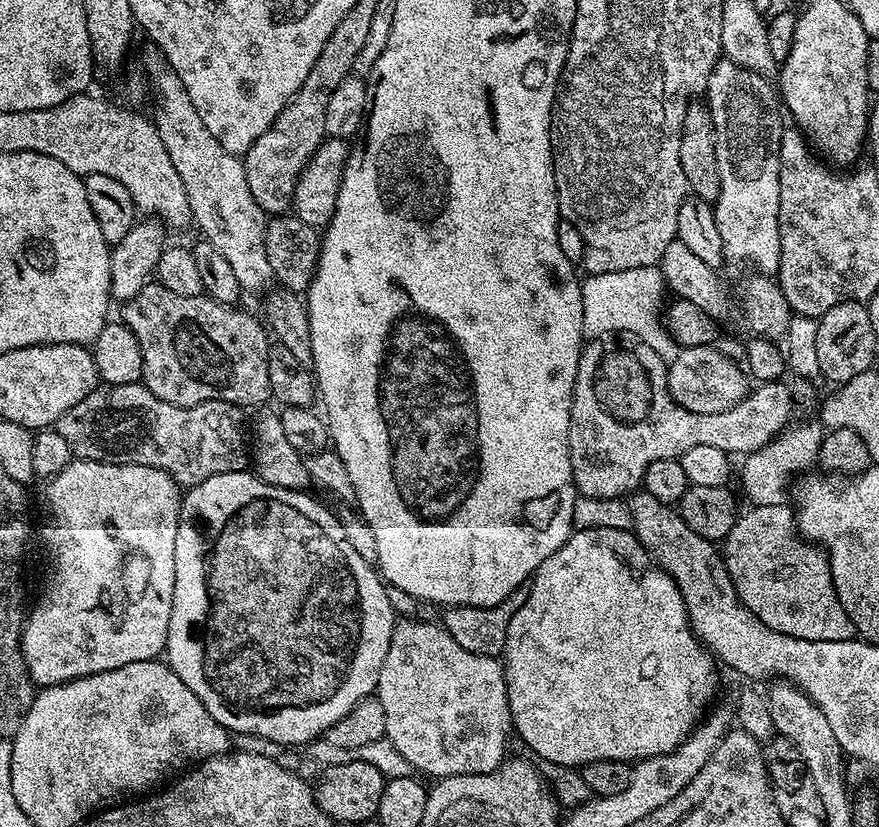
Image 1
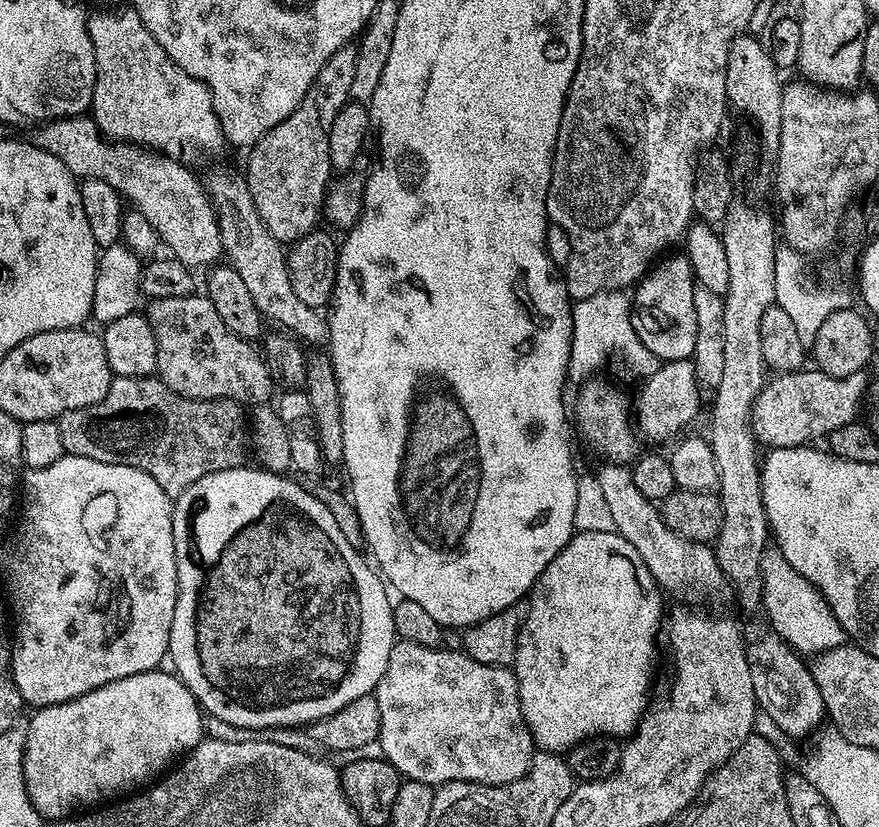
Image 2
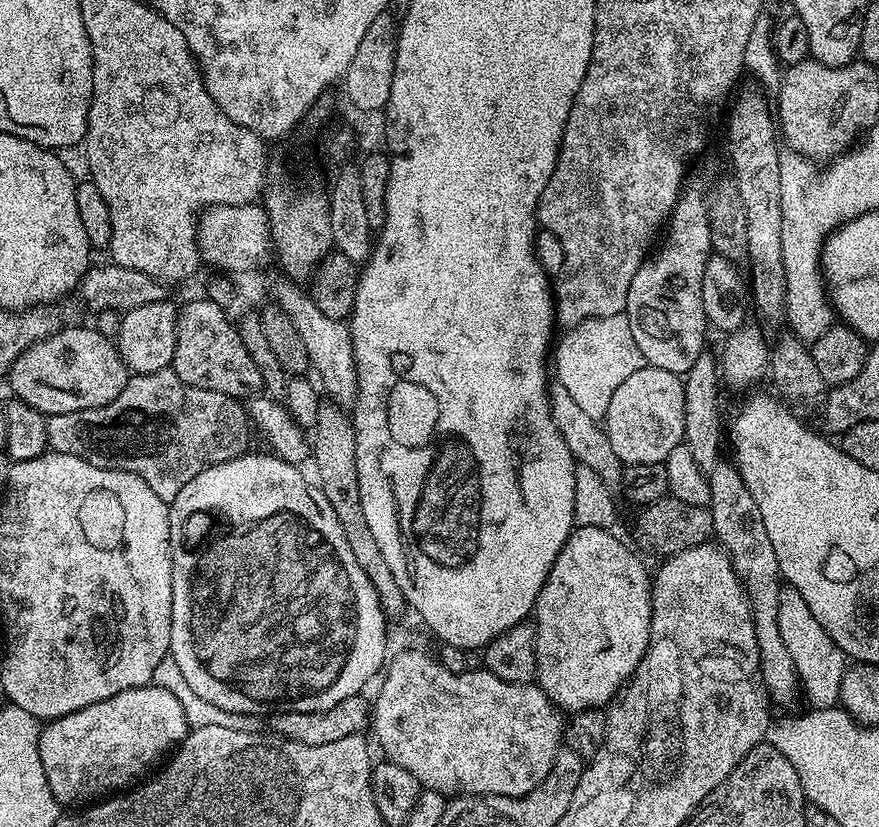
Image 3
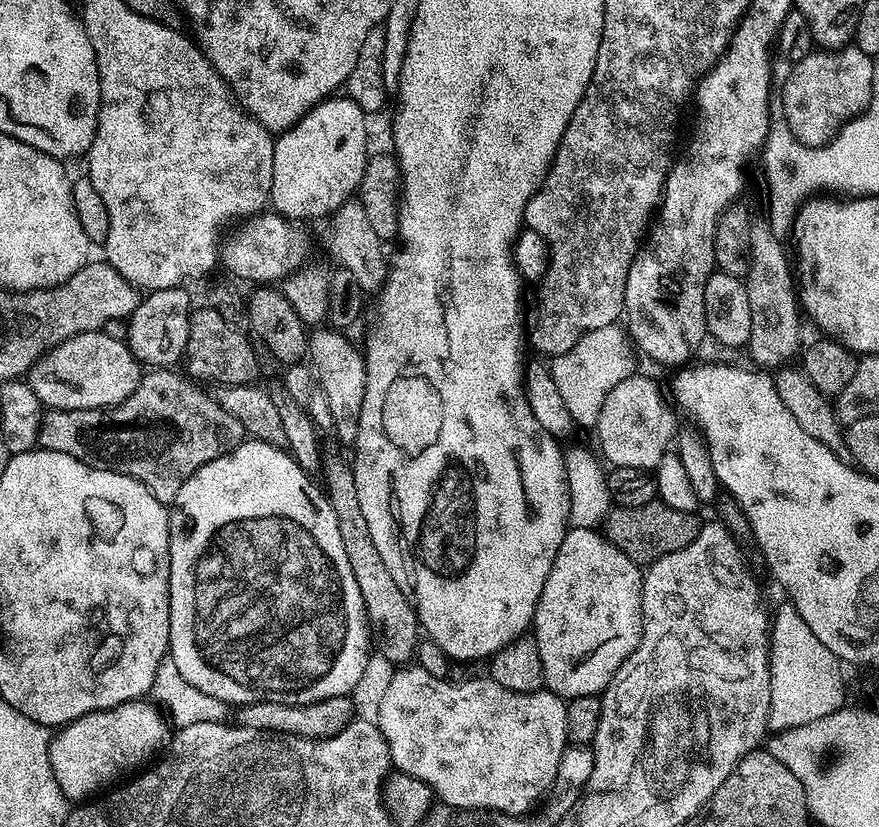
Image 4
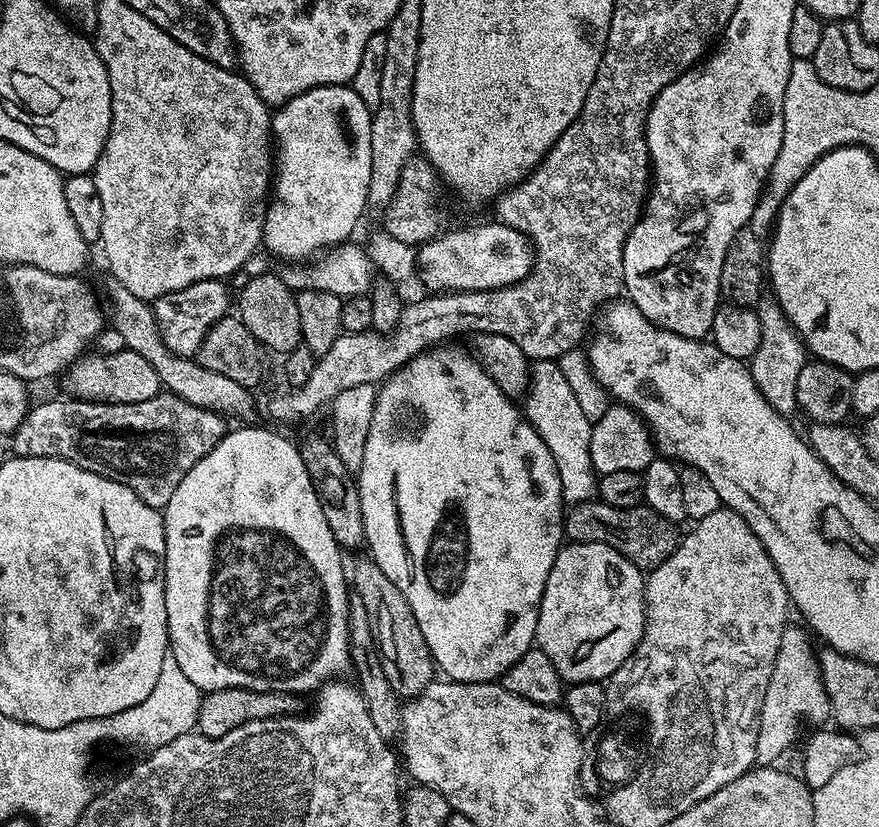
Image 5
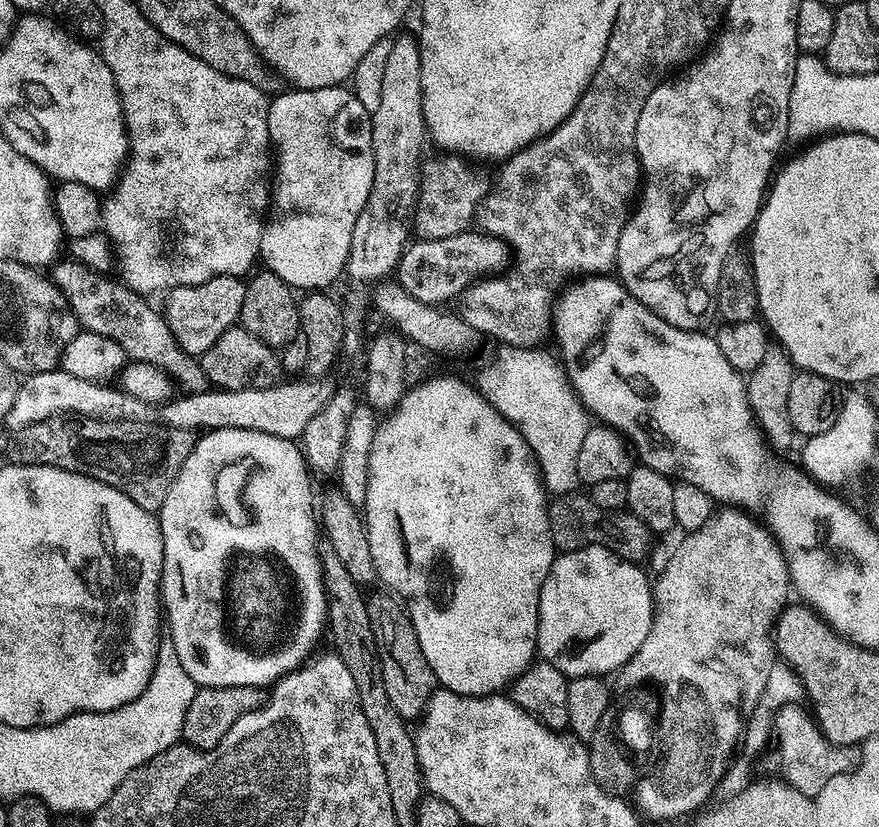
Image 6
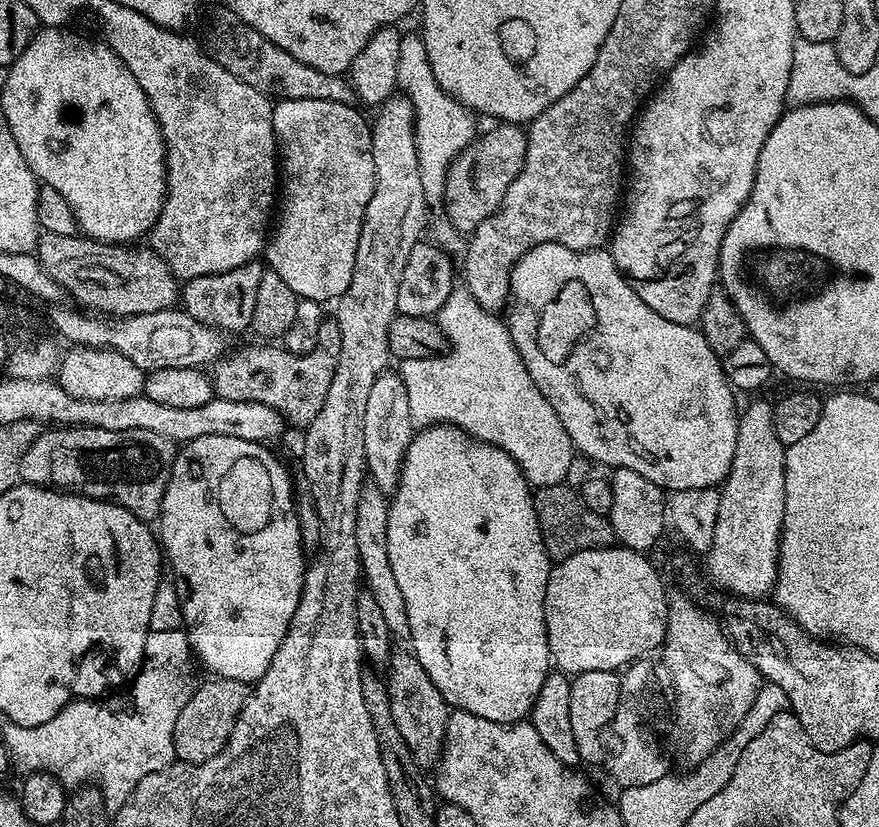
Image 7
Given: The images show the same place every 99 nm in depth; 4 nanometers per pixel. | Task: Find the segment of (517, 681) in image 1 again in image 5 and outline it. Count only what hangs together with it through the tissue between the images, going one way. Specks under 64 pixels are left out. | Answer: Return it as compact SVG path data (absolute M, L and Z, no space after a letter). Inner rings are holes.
M568 542L561 547L559 554L554 558L554 566L550 566L550 574L546 578L546 590L542 594L542 602L538 610L535 647L540 648L546 654L546 658L550 658L550 662L554 662L554 670L558 670L558 674L565 682L577 684L578 682L594 682L595 680L607 681L608 677L614 674L614 670L618 670L618 666L622 666L622 662L626 662L626 658L632 656L632 652L640 644L644 633L645 579L645 573L641 569L635 568L625 556L618 554L618 550L614 550L602 542L582 542L581 544Z

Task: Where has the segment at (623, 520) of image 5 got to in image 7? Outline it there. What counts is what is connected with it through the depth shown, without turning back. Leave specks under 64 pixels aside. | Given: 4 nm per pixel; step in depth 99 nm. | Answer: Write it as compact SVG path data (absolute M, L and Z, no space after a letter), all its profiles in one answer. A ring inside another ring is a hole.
M567 483L546 486L545 488L535 489L532 497L532 505L538 518L540 533L544 539L544 545L548 551L549 557L553 561L559 562L570 558L570 554L578 554L587 548L606 548L613 543L614 533L612 530L612 521L607 516L599 516L585 509L579 491L569 488Z

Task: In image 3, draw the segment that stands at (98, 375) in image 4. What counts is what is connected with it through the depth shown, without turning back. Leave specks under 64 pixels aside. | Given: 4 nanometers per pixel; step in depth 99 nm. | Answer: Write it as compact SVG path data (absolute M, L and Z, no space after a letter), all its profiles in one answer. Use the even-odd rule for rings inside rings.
M64 326L59 332L47 336L23 352L12 363L6 383L12 387L11 395L15 399L26 402L26 406L34 406L34 410L50 417L114 402L114 398L122 394L129 375L115 343L103 336L95 326Z

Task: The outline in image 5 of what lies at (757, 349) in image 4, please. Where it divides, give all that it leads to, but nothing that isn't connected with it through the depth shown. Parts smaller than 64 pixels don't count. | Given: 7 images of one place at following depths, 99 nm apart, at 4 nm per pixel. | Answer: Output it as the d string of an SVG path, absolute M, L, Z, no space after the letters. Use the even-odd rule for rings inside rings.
M761 299L755 314L760 319L760 341L758 350L752 355L750 371L754 378L754 386L766 398L766 402L781 414L795 413L796 391L798 390L798 374L802 374L802 366L806 363L806 349L800 335L792 328L792 323L784 316L784 311L777 306L775 299Z

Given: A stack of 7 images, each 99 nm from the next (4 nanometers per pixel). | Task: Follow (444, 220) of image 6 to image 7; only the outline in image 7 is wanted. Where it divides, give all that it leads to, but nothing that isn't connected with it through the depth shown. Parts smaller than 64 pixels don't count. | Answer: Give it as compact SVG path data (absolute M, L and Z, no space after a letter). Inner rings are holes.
M497 123L489 132L481 131L475 140L466 145L452 159L446 174L443 211L448 211L448 220L460 232L471 234L486 218L490 218L502 206L510 182L518 178L526 162L527 131L518 124Z

